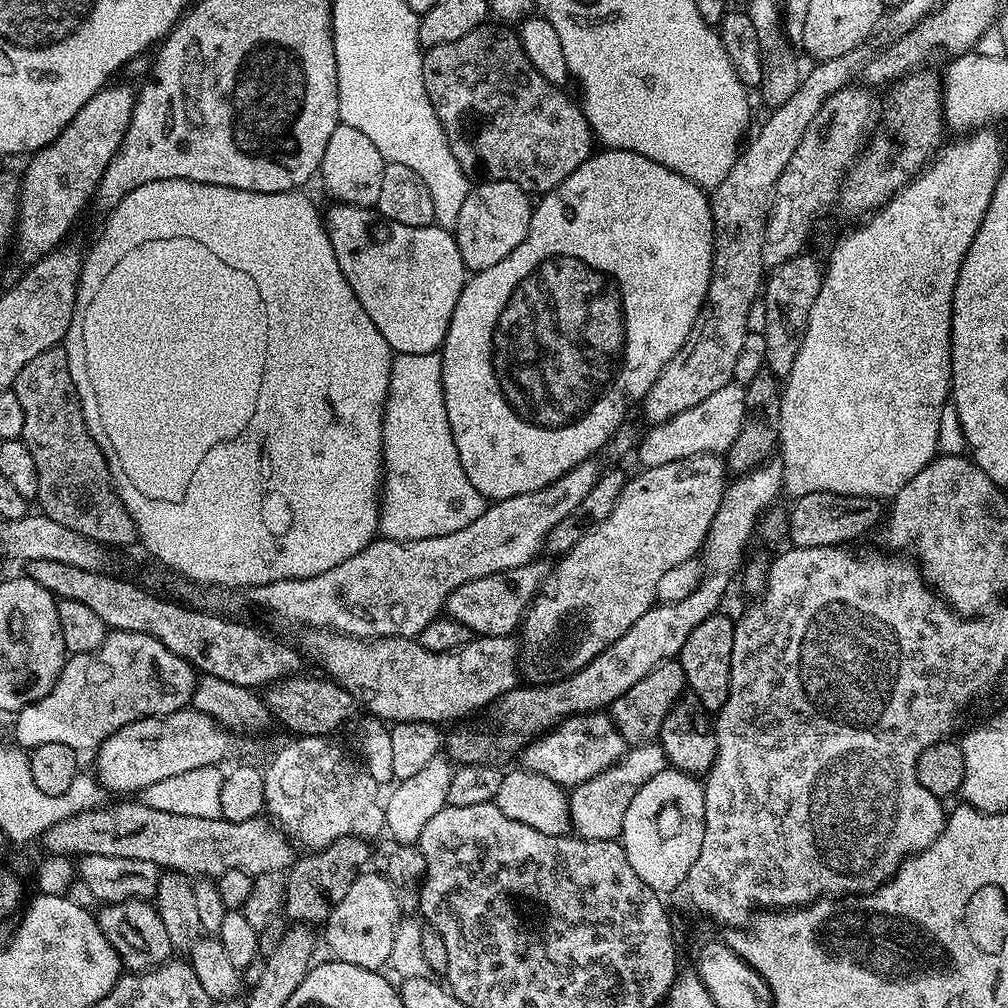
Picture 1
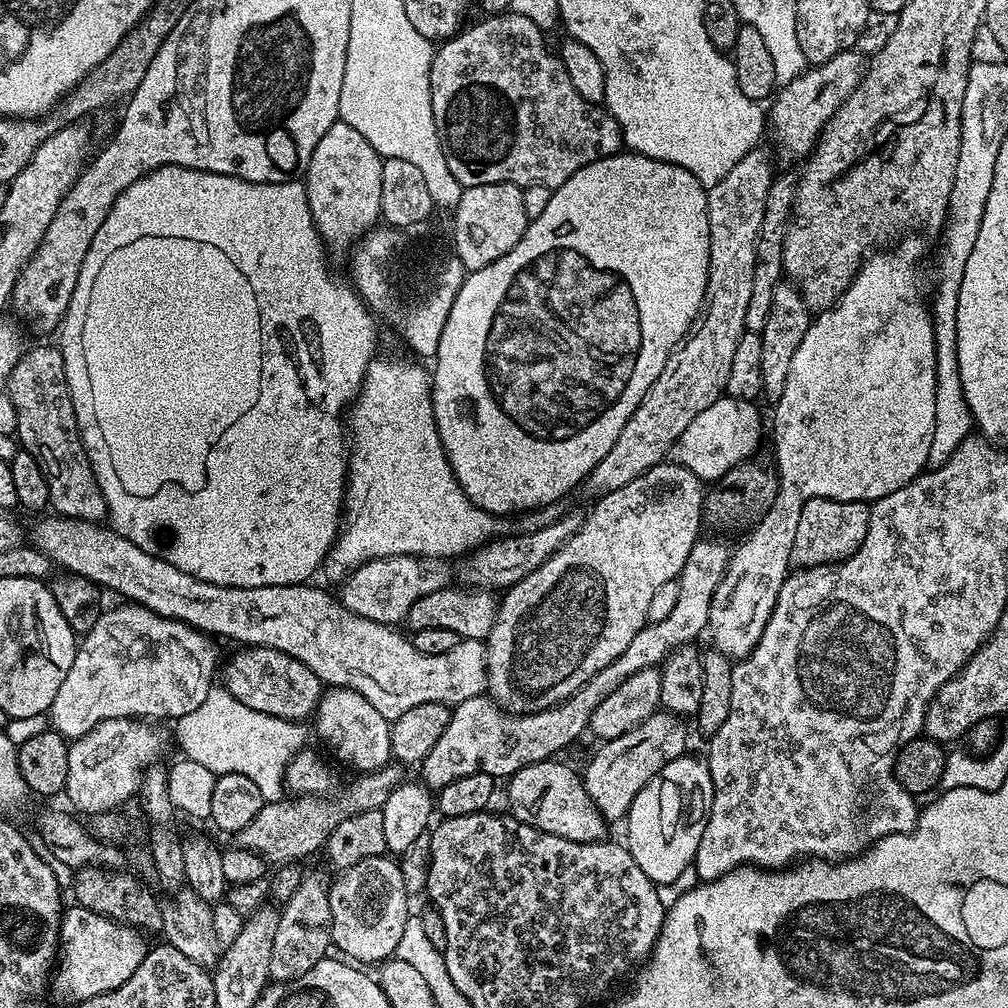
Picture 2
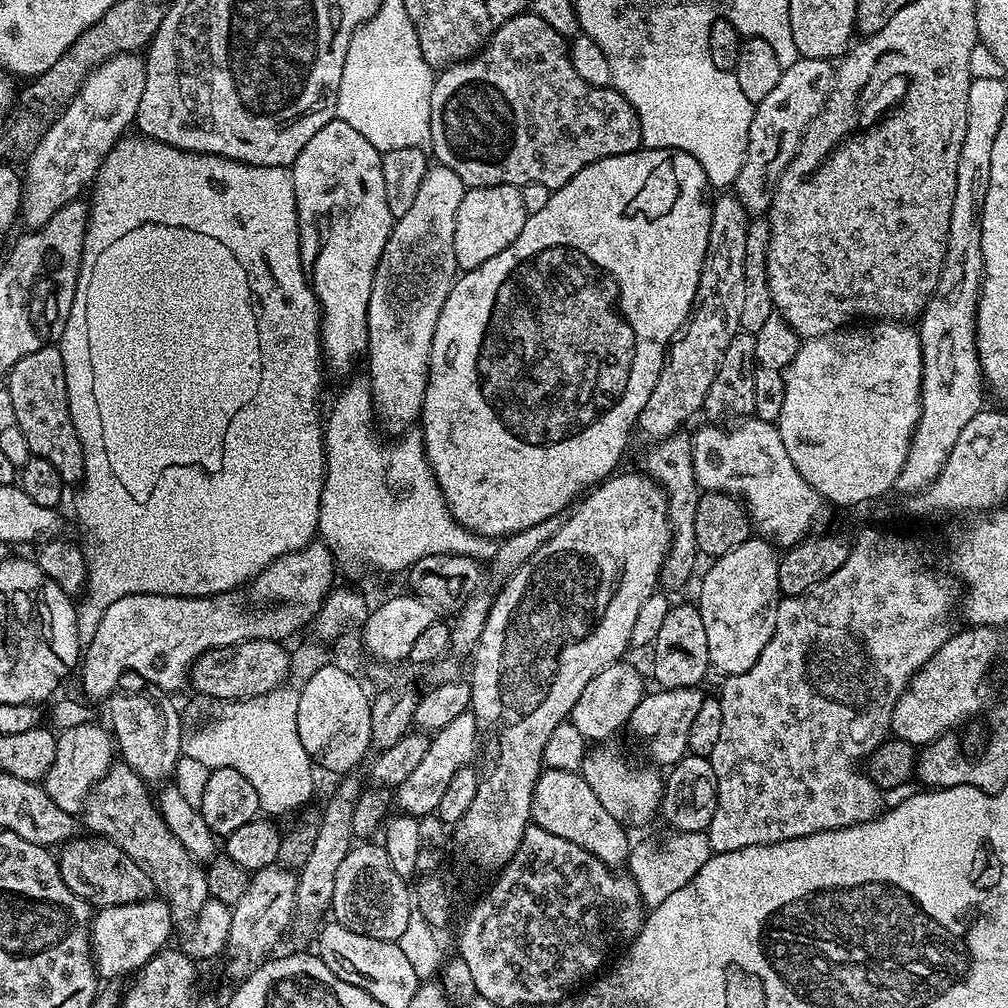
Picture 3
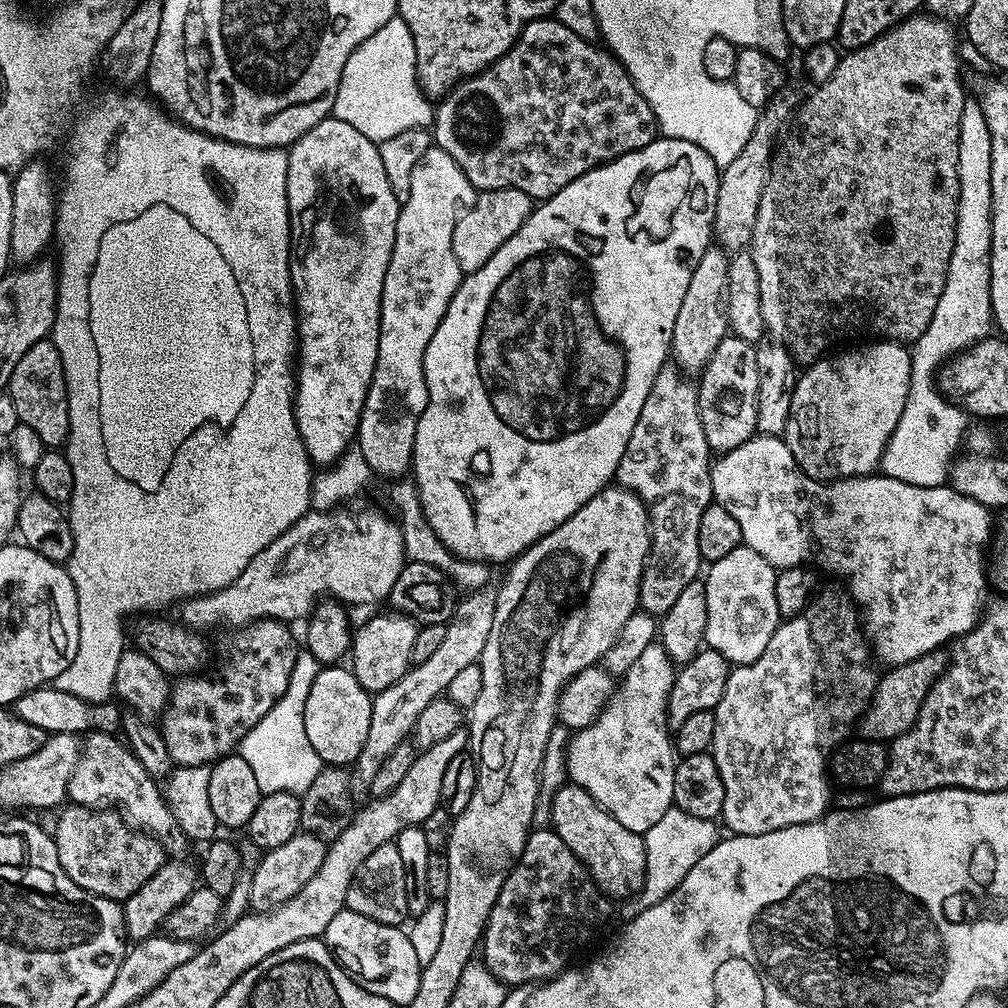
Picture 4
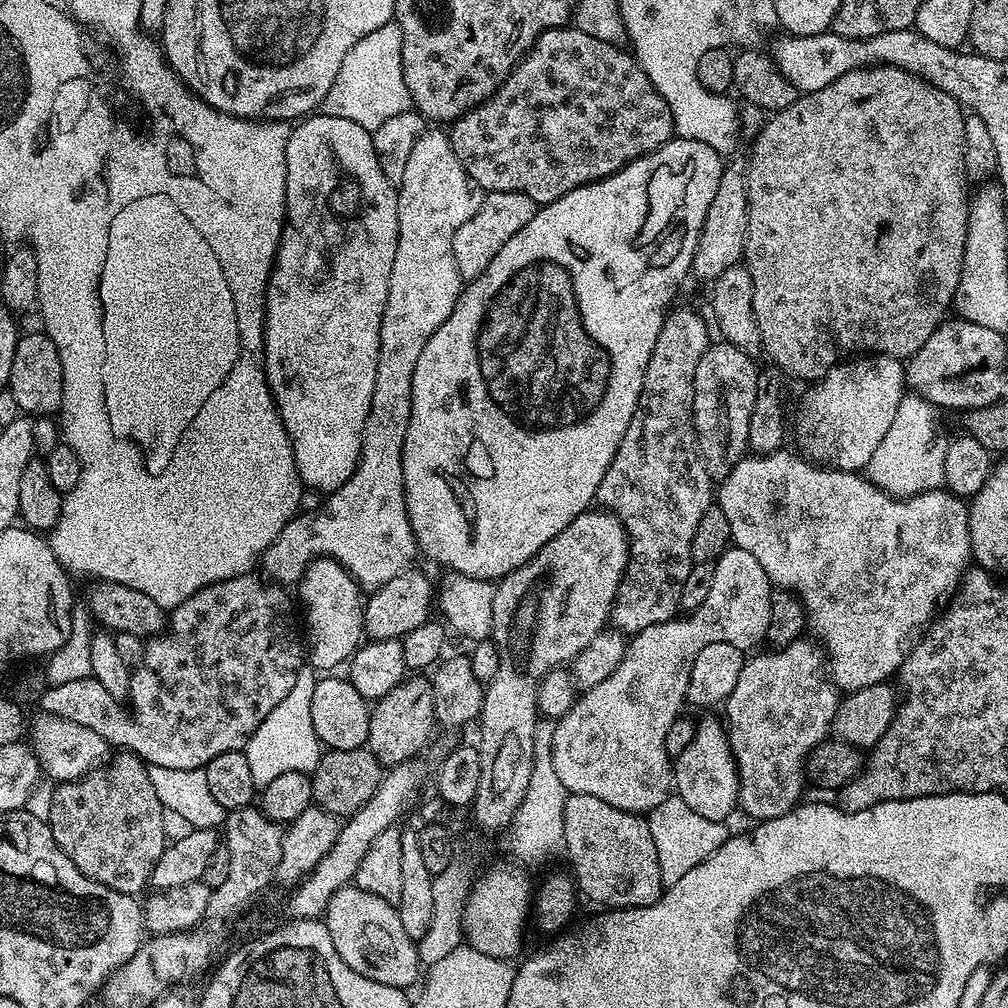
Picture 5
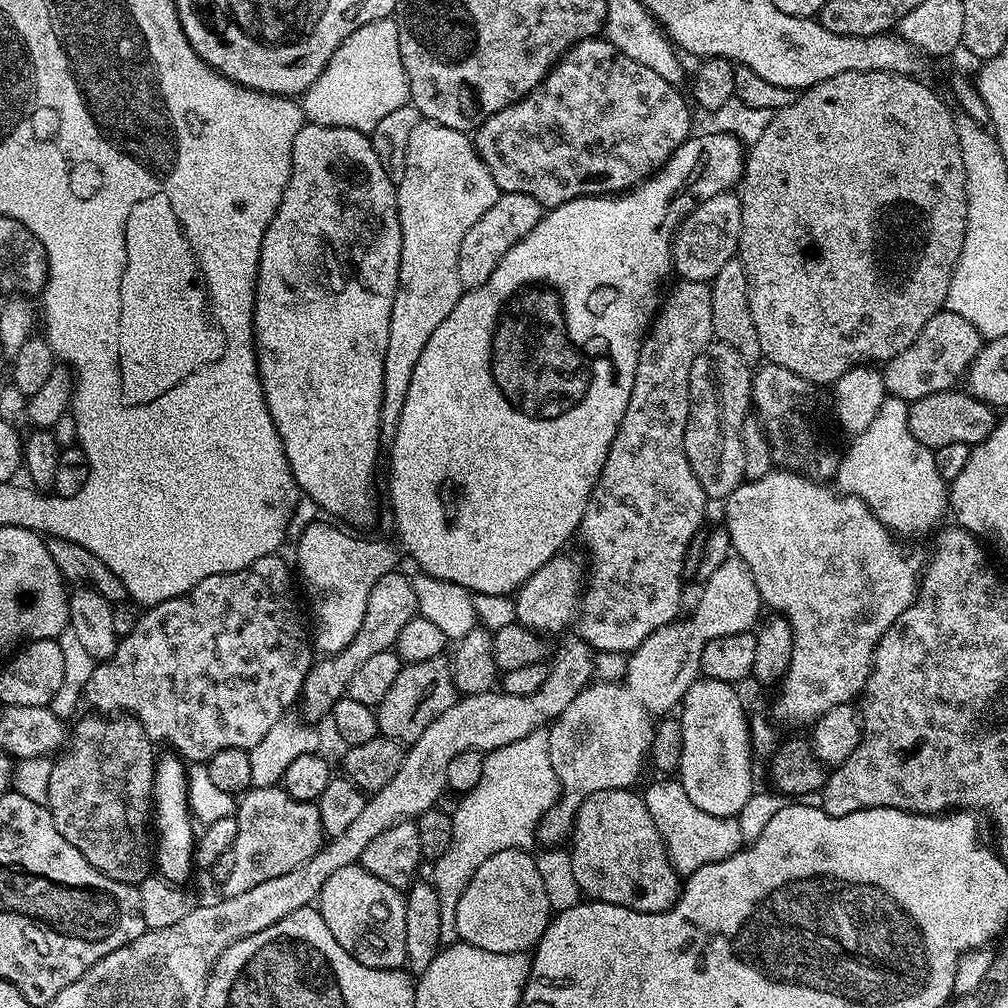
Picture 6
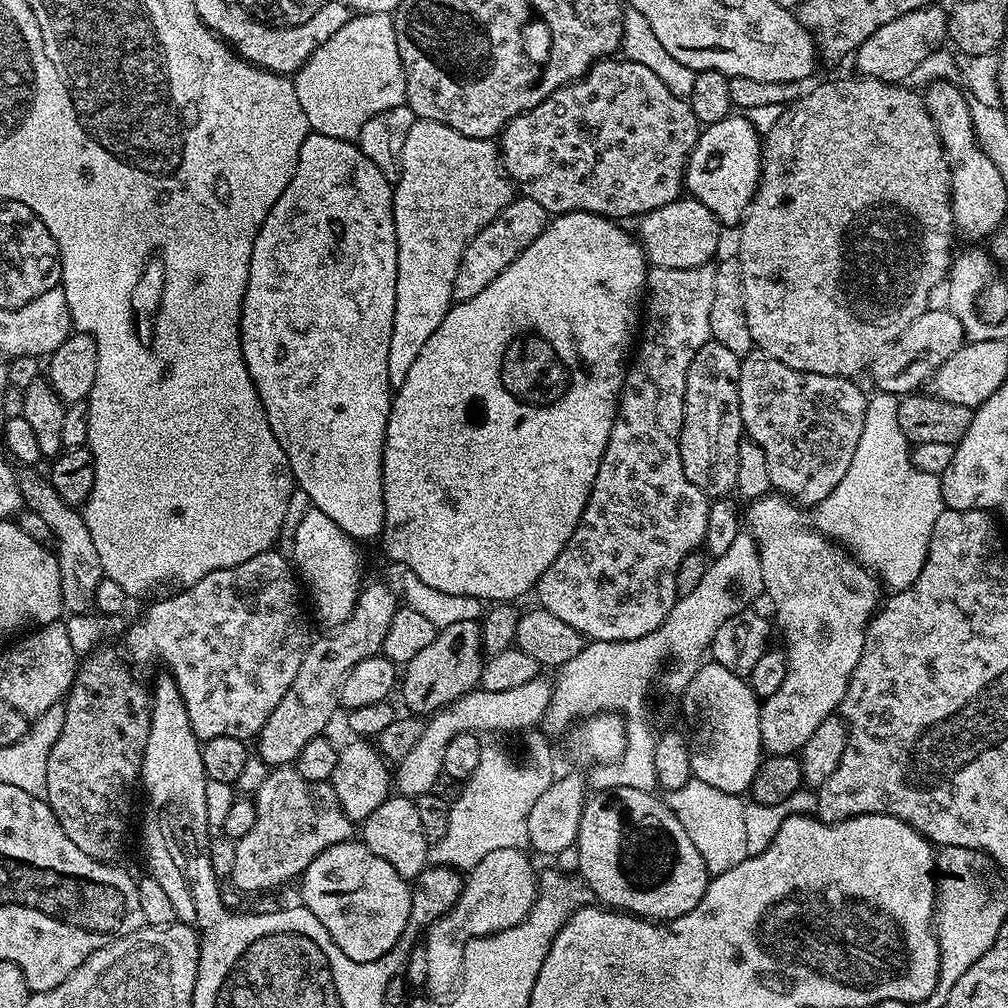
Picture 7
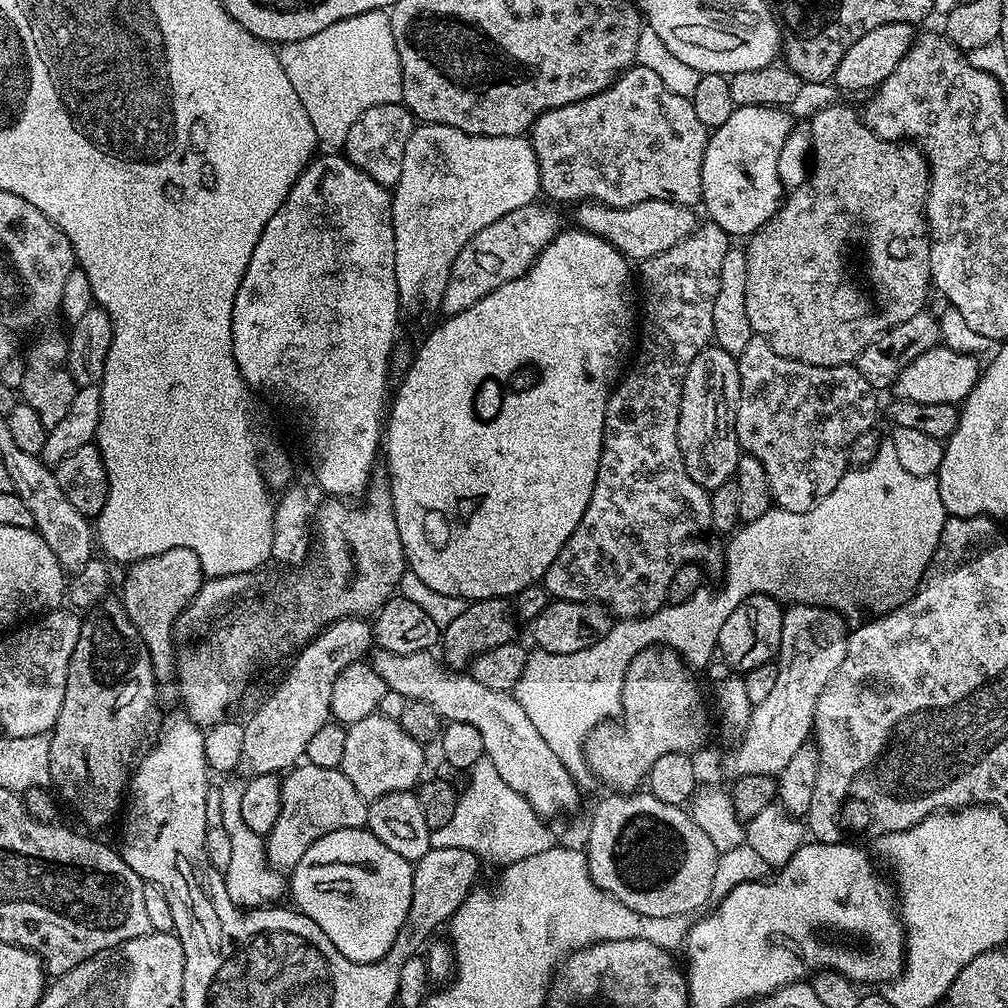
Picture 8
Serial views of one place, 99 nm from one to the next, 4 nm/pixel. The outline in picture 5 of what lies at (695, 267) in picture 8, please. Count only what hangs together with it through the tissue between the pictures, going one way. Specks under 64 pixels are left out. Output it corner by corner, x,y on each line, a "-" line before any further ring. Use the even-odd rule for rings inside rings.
679,306
665,315
654,354
644,371
642,394
634,418
630,418
630,426
626,426
626,434
622,434
622,442
596,491
595,503
615,514
628,531
628,568
610,617
611,627
625,634
641,632
646,626
658,626
681,611
682,586
686,586
686,574
690,574
693,566
694,530
698,530
702,514
714,504
714,481
700,457
692,417
694,370
698,370
698,362
710,343
710,324
705,320
694,309

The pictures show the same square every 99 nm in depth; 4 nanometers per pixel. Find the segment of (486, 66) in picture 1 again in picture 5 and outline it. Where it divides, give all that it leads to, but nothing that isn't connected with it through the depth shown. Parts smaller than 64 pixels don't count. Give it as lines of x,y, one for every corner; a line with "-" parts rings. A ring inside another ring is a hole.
575,26
551,28
546,30
534,43
528,53
520,59
519,64
510,75
498,86
498,90
487,100
483,100
477,108
472,108
459,116
450,124
450,139
454,154
458,154
458,162
466,170
466,174
483,188
485,193
490,192
517,192
534,198
537,206
543,206
562,198
562,194
570,194
570,190
580,188
584,184
592,184
595,180
606,178
614,174
618,169
624,168
631,160
637,160
639,156
649,156
654,150
658,150
666,141
673,139
672,115
670,106
666,106
666,98
658,92
650,82
650,78
642,70
640,63
631,51
625,50
621,45
602,42
602,38
590,38
582,30

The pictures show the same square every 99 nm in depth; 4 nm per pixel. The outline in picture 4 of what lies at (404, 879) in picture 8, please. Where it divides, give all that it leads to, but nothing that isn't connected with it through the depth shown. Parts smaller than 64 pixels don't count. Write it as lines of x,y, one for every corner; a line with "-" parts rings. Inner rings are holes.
345,907
334,914
322,939
332,959
339,960
340,967
356,979
358,986
397,1006
414,1002
414,994
418,994
422,965
418,962
418,954
414,954
414,946
403,927
374,922
374,918
366,918
366,914
358,914

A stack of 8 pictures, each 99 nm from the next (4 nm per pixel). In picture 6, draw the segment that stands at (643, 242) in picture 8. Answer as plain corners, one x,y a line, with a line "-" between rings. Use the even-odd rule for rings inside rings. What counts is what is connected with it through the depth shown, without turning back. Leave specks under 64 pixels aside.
729,190
709,200
701,200
690,215
680,221
672,246
674,272
680,280
690,282
711,282
737,255
742,230
742,210
740,197
735,191

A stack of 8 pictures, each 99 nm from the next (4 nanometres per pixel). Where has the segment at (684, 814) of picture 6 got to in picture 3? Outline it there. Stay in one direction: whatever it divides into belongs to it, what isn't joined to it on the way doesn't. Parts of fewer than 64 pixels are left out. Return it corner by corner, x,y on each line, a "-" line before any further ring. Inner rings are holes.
686,831
671,833
662,844
636,843
629,849
626,866
629,875
638,886
639,896
647,909
657,908
662,902
670,898
675,891
690,882
694,874
698,872
713,855
709,838
705,831

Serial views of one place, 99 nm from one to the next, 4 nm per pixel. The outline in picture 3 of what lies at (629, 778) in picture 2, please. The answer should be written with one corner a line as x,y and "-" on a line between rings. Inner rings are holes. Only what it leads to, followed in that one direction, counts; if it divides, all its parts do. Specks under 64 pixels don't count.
699,687
660,688
655,691
649,691
642,698
642,702
638,702
627,727
632,728
633,734
648,747
648,756
653,760
653,765
675,766
678,761
689,755
690,726
694,722
694,714
698,714
706,696
705,693
700,693

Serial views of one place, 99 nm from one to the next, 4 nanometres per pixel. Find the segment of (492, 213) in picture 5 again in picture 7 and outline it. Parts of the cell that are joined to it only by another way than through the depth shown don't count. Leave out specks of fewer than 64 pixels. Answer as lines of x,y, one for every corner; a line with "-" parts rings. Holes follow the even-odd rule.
522,195
513,198
466,246
454,278
453,301
469,300
474,294
486,290
486,286
490,286
490,282
494,282
494,278
498,278
498,274
502,274
502,270
506,270
506,266
510,266
510,262
514,262
514,258
518,258
538,234
542,234
549,219
549,212
542,210
538,202

